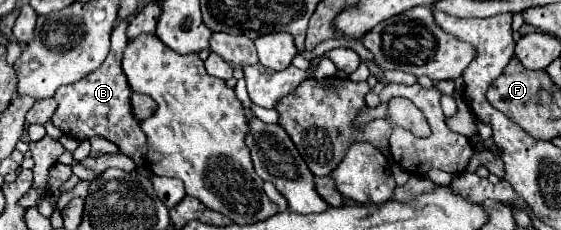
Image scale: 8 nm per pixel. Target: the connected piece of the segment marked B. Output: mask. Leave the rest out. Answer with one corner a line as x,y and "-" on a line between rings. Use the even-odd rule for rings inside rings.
121,20
115,30
111,32
111,50
105,62
93,70
93,74
87,74
85,78
77,80
75,84
61,86
57,94
53,96
57,100
57,110
53,114
55,126
59,126
65,134
73,138
93,138
101,136
111,142
115,142
121,152
135,160
137,166
145,164
145,150
147,150
147,138
141,130
141,120
133,118
133,110
129,110
129,82
125,78
125,72
121,70
121,52
129,44
127,40
127,20

